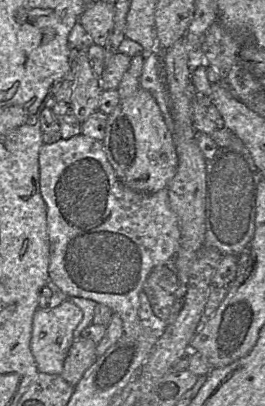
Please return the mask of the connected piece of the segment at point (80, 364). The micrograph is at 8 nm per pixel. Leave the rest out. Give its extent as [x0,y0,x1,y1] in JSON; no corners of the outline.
[60,339,97,385]

